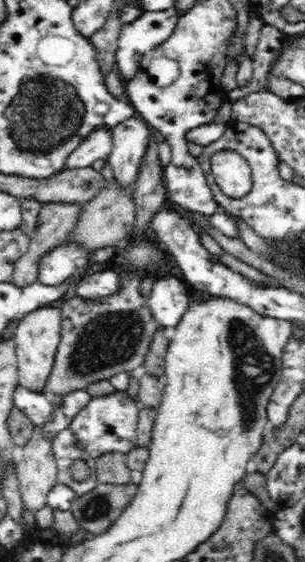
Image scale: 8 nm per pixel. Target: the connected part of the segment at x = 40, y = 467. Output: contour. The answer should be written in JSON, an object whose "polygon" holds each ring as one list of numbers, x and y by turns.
{"polygon":[[35,428,29,442,23,446,23,461,16,465,16,477,19,482,19,492,23,508,27,512,35,514,44,506,47,506,47,494,58,483,58,467,56,458,53,456,52,441,49,441,39,433,39,428]]}

